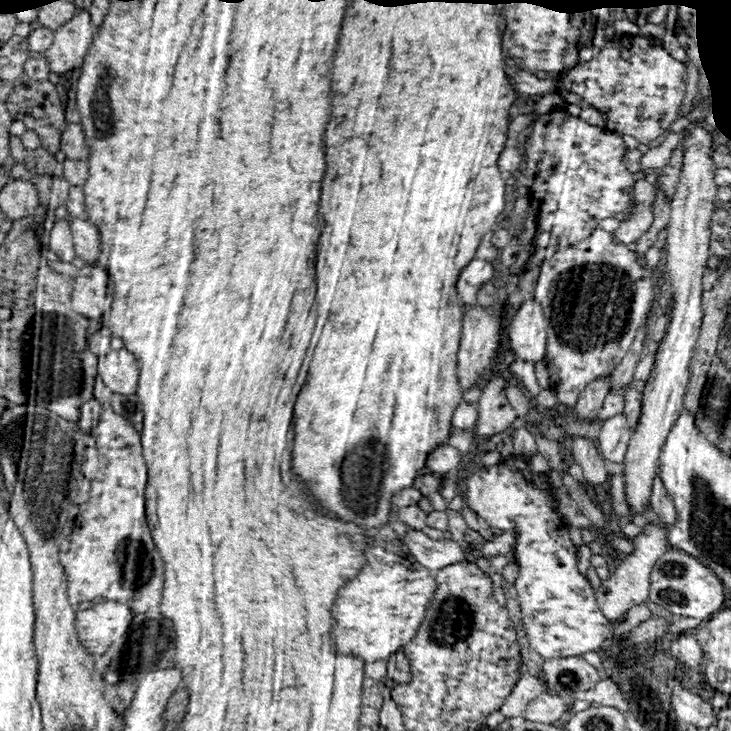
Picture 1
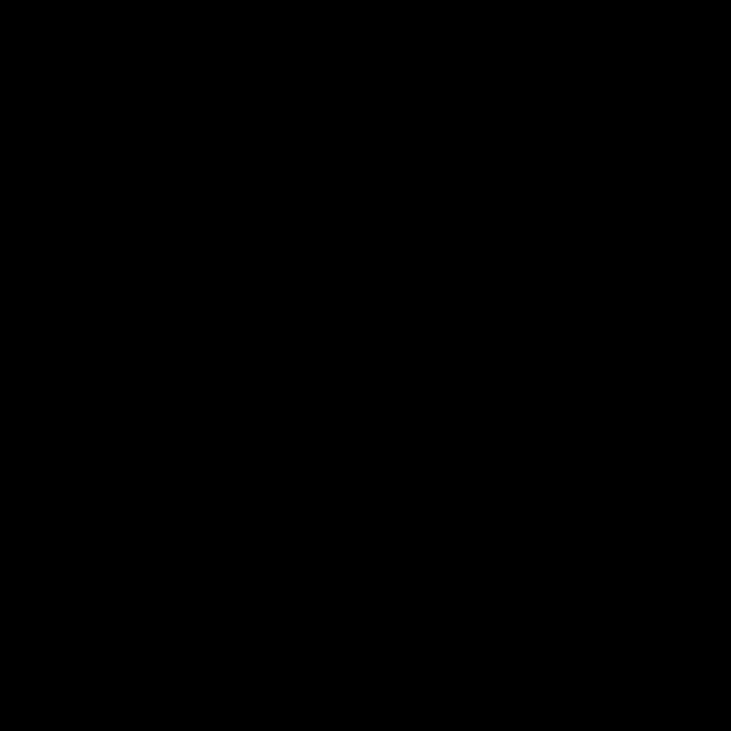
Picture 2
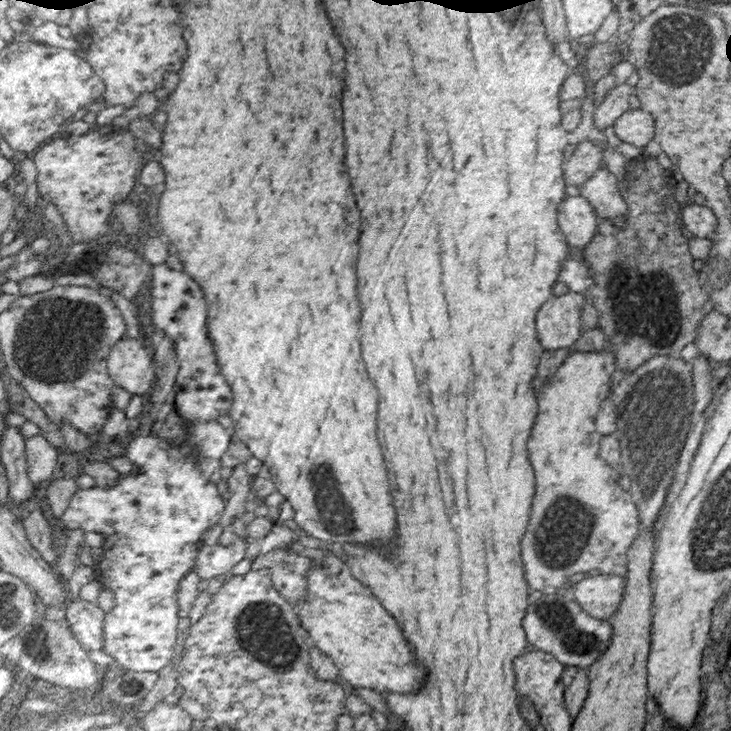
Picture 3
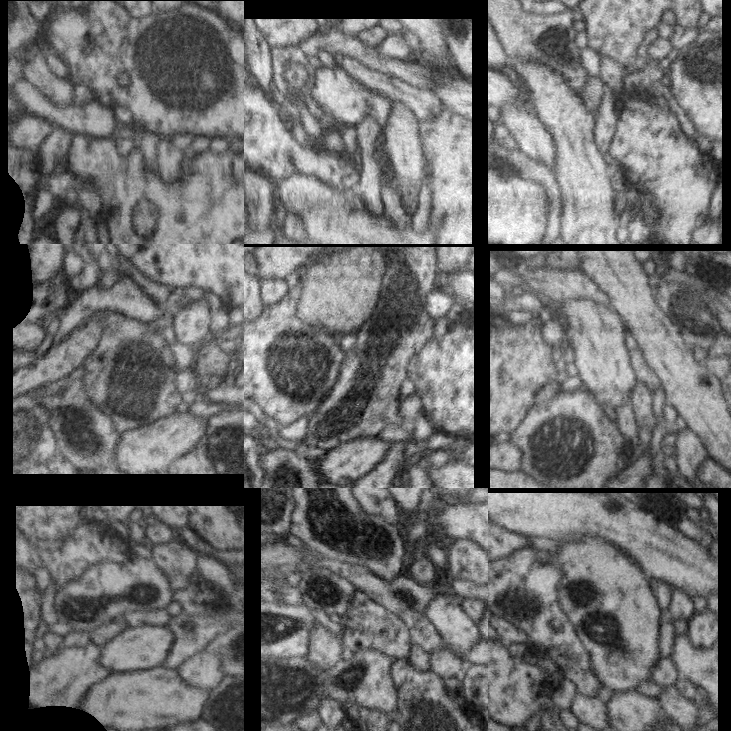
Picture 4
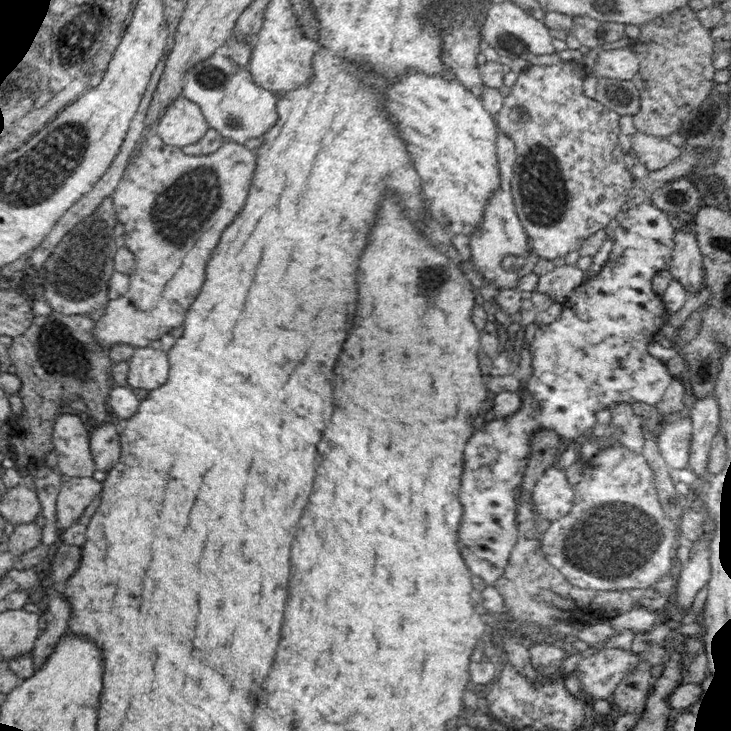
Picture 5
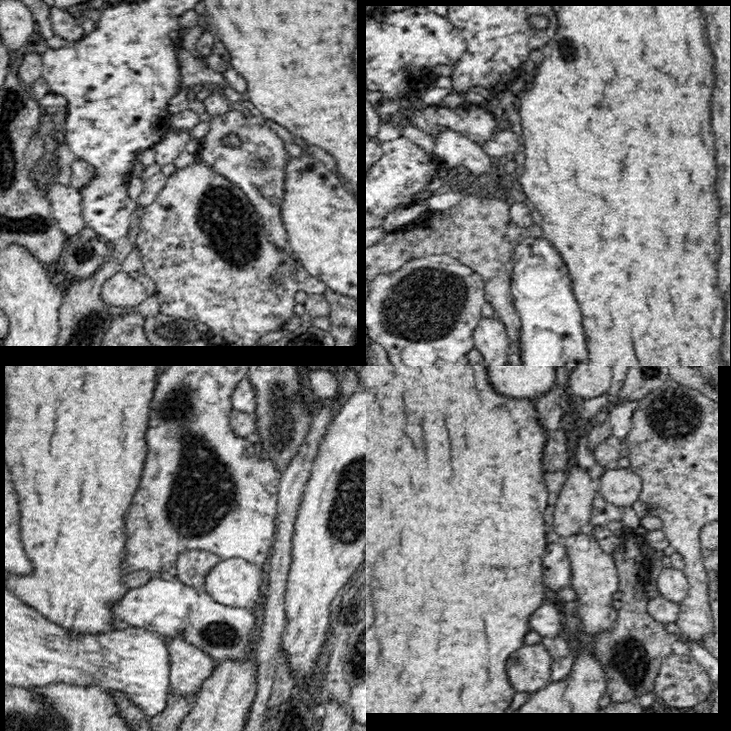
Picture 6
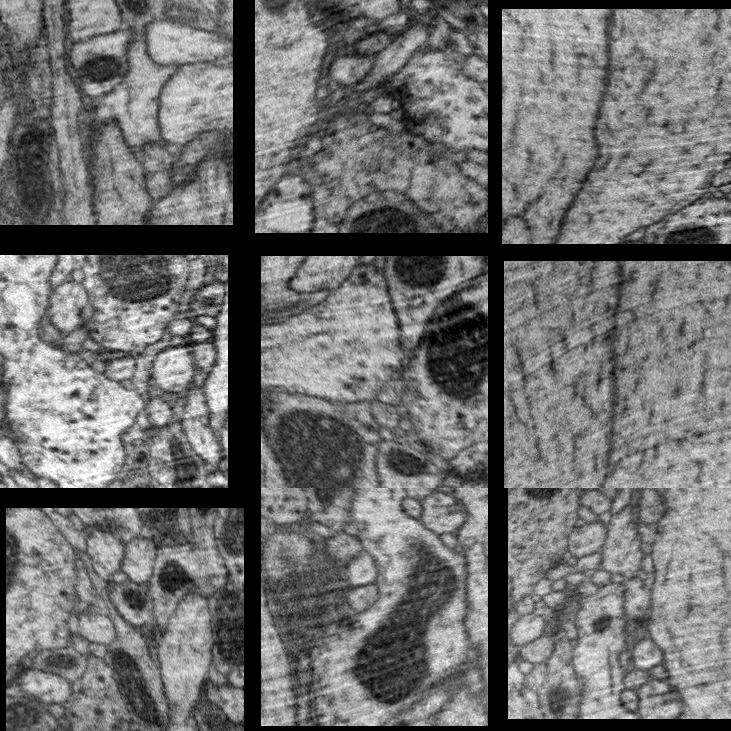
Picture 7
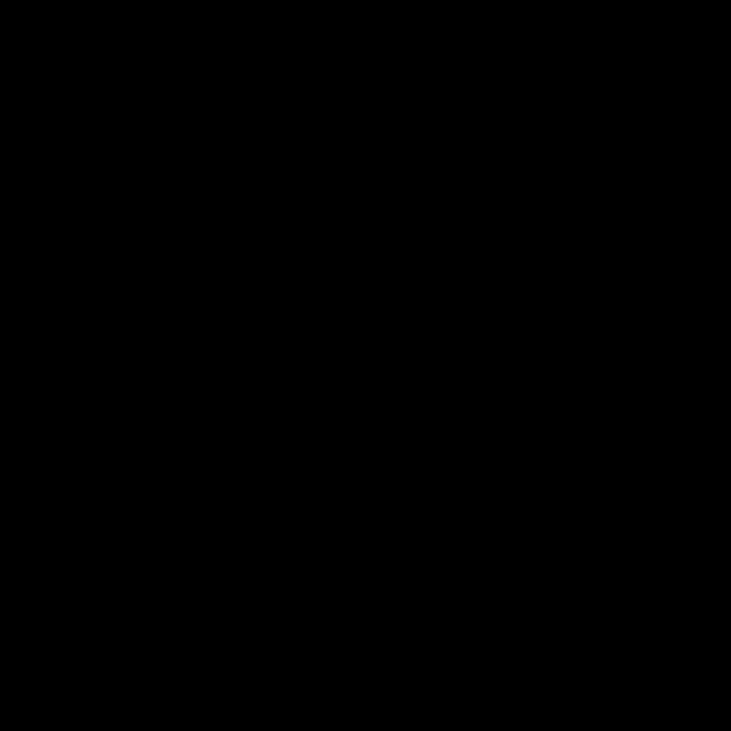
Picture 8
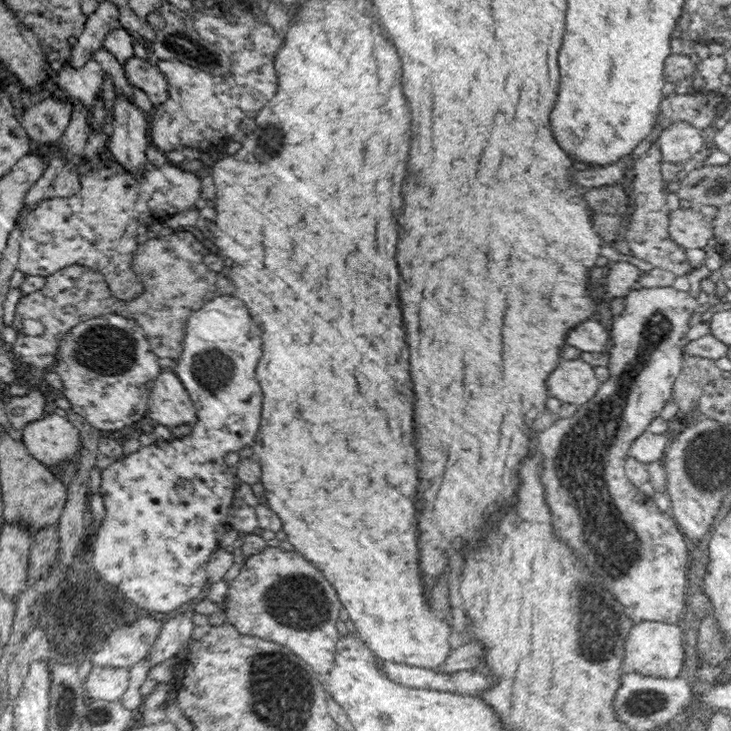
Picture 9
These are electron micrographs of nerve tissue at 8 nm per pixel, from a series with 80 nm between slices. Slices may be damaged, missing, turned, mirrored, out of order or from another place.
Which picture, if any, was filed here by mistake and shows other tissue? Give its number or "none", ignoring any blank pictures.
4

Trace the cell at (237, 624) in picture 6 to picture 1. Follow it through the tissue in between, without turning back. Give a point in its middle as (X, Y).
(145, 648)

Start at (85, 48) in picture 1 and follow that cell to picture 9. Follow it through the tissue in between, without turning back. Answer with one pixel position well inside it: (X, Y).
(680, 143)

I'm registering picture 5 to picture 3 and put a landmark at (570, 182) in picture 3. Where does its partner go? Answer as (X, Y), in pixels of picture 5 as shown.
(97, 481)

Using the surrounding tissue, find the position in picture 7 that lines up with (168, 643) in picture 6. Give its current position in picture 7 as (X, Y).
(158, 78)

